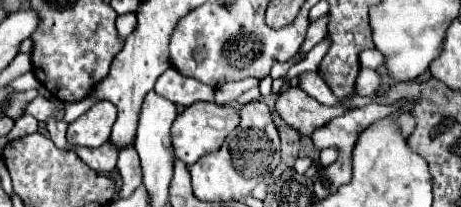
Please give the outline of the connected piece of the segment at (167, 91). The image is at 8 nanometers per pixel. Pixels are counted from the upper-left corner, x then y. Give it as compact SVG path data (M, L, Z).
M169 68L157 78L155 92L161 94L163 98L171 100L177 106L189 106L199 100L213 102L215 90L195 78L187 78L183 74L179 74L175 68Z

